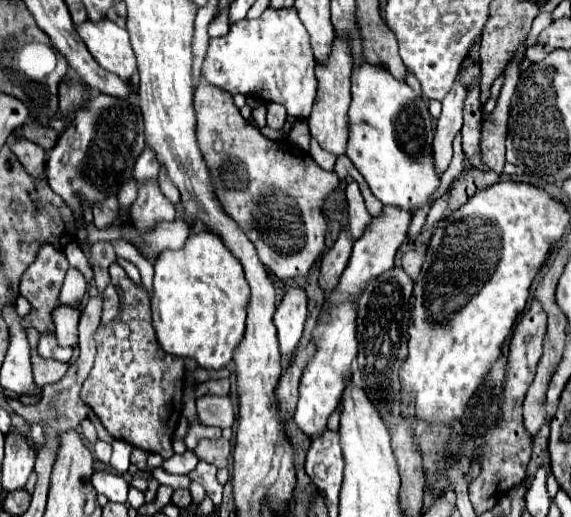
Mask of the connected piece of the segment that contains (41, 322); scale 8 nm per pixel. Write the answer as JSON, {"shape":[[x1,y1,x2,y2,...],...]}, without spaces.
{"shape":[[43,246,39,252,37,252,37,258,35,262,25,270,25,274,21,276,21,282,19,282,19,294,25,296,33,310,29,312,29,316,23,318,23,326,33,326,37,328,41,334,45,330,53,330,53,322,51,322,51,310,59,306,57,302,57,296,59,296,59,290,61,290,61,284,63,284,63,278,69,270,69,262,65,258,63,252,55,250,53,246]]}

